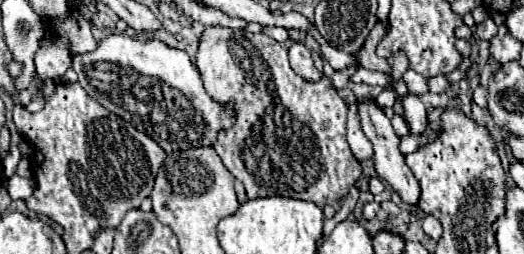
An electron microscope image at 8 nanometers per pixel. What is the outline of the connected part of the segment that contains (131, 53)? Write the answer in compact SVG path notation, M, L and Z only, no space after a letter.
M125 33L105 35L101 41L97 41L95 51L83 53L83 55L71 53L71 69L79 75L79 85L87 91L91 99L95 99L107 111L131 123L137 131L143 131L145 135L149 135L165 153L173 153L175 145L181 151L201 147L201 145L211 147L217 139L217 133L231 129L237 117L233 101L223 105L209 97L209 93L203 87L203 79L197 65L189 59L185 51L167 47L163 41L155 37L137 39Z

